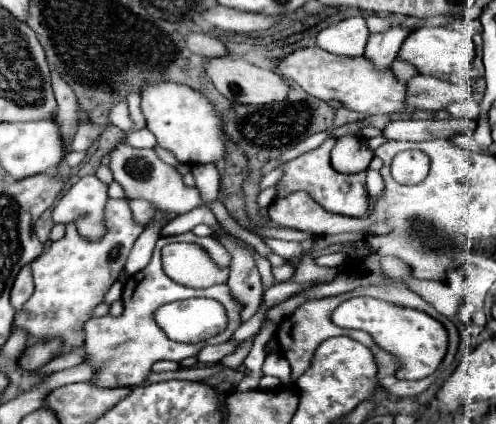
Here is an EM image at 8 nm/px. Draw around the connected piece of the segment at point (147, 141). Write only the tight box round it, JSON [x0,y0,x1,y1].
[126,128,156,148]

